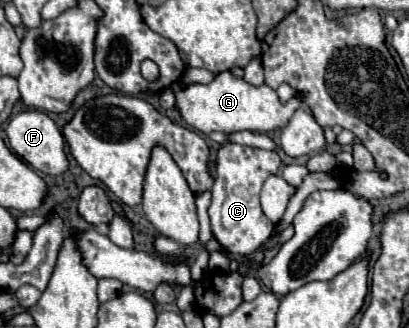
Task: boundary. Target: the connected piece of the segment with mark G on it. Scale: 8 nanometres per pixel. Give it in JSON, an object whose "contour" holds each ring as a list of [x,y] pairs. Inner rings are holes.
{"contour":[[[222,71],[214,75],[214,81],[200,85],[182,85],[182,83],[172,83],[170,89],[176,95],[176,109],[180,111],[182,119],[196,131],[200,133],[212,133],[212,131],[222,131],[222,133],[232,133],[232,131],[258,131],[258,133],[268,133],[278,127],[284,127],[288,119],[294,115],[298,107],[304,107],[304,101],[300,95],[292,97],[288,103],[280,103],[278,95],[274,89],[268,85],[254,87],[246,83],[244,79],[236,77],[232,71]]]}

